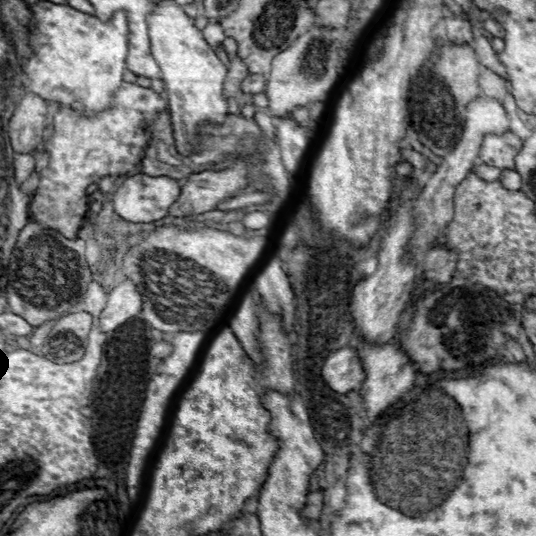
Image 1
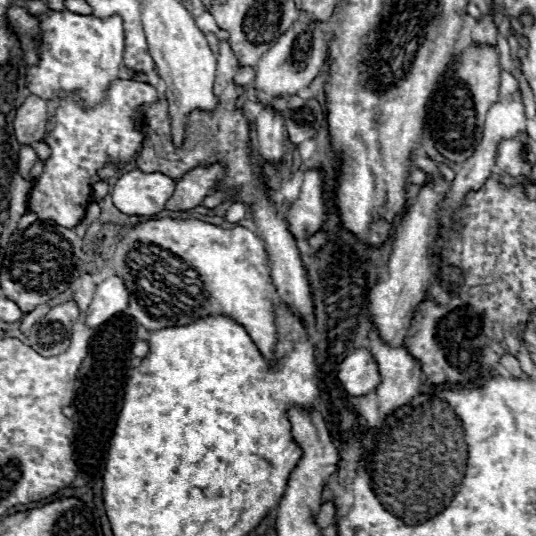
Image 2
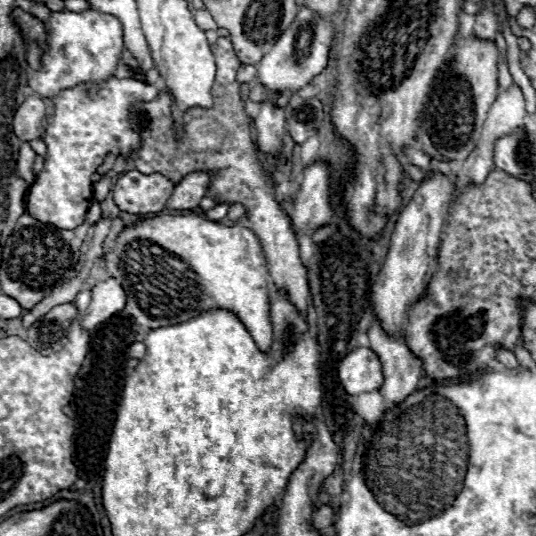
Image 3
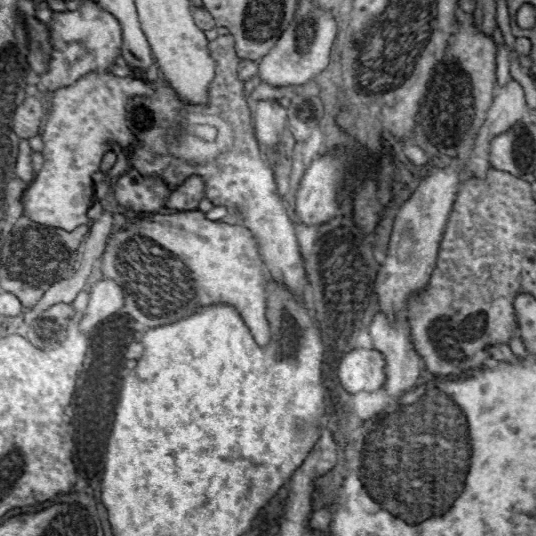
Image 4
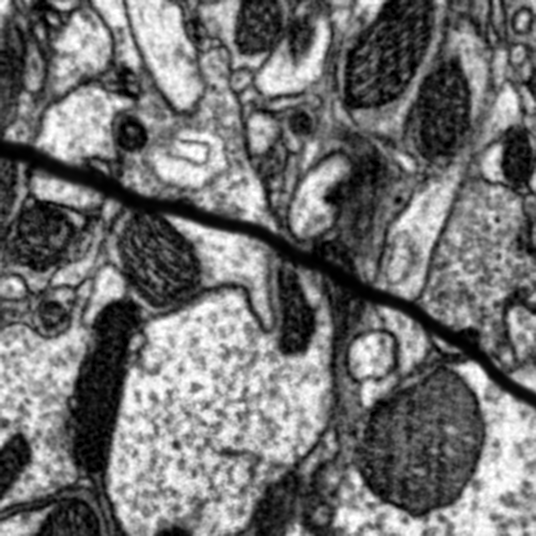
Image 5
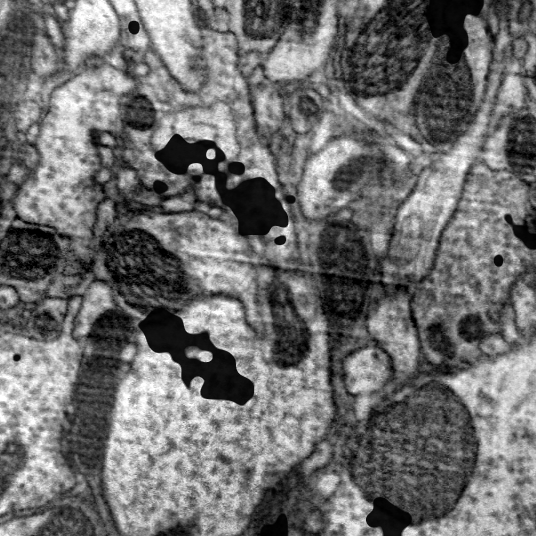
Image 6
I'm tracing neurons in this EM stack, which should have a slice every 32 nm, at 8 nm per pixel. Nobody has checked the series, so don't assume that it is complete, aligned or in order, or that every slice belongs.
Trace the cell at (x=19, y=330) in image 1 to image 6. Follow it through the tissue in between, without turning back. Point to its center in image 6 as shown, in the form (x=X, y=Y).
(x=5, y=298)

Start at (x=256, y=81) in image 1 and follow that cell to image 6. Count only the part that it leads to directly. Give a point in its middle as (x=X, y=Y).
(x=248, y=64)

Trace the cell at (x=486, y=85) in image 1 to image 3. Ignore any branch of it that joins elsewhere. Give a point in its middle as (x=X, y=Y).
(x=506, y=82)

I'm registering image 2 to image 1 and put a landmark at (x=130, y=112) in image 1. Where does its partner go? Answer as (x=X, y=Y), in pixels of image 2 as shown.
(x=128, y=109)

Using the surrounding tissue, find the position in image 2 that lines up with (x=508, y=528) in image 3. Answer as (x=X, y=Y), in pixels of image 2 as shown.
(x=508, y=528)

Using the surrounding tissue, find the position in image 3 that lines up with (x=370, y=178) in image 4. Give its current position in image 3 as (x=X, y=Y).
(x=370, y=178)

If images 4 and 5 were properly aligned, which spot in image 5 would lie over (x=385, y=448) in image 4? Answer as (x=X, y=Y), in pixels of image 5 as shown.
(x=390, y=437)

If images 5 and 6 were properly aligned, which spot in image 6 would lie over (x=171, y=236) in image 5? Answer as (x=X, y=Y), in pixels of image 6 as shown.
(x=162, y=254)

